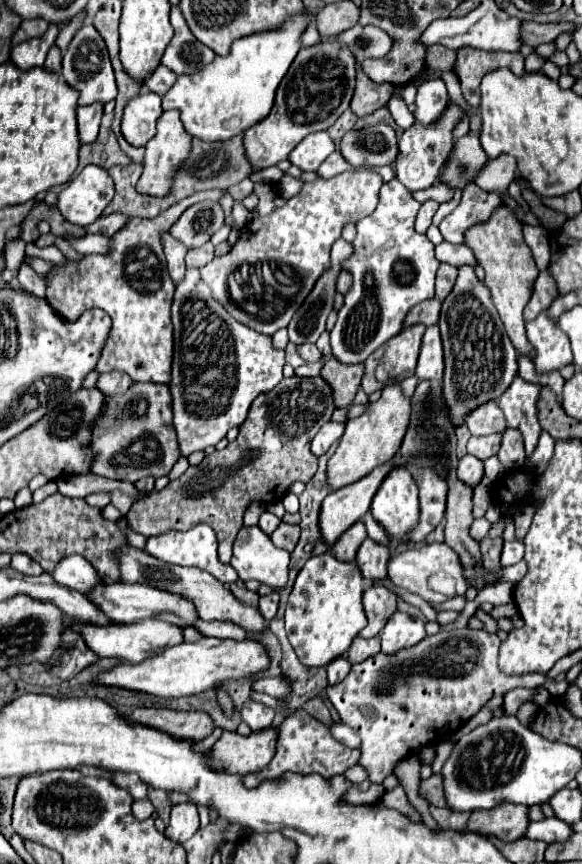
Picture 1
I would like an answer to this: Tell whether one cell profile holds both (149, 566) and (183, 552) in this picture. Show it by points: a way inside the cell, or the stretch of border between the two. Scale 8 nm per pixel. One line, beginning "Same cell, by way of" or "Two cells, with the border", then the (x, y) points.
Two cells, with the border (145, 550), (155, 559), (168, 564), (202, 569), (213, 575), (217, 581), (221, 581), (221, 583), (229, 587)

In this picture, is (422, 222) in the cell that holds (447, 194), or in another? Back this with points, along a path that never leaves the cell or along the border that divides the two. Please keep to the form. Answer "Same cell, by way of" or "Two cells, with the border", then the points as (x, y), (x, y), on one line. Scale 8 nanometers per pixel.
Two cells, with the border (421, 204), (425, 203), (425, 201), (428, 200), (433, 200), (440, 204)

